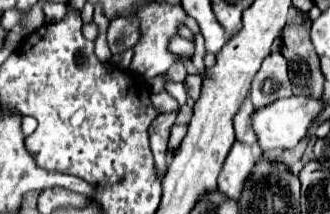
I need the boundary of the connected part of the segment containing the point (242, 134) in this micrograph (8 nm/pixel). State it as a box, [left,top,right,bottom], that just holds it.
[233,97,255,145]

